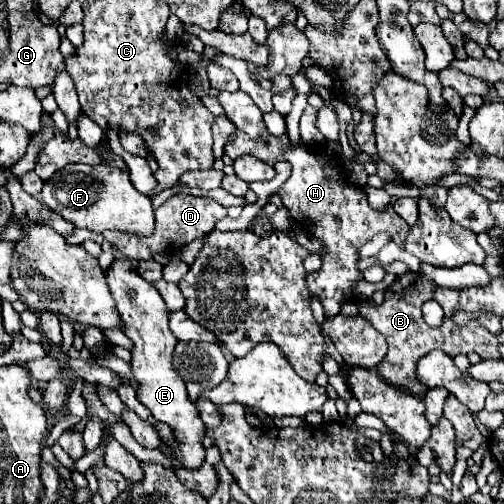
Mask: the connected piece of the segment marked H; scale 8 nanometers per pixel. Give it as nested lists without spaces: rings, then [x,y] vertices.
[[[235,130],[225,144],[225,154],[233,160],[237,156],[251,154],[271,166],[281,160],[291,164],[291,176],[277,190],[277,194],[281,196],[281,202],[289,210],[291,218],[305,232],[309,232],[313,238],[325,244],[327,252],[321,258],[323,266],[319,268],[319,272],[307,274],[307,284],[309,284],[309,292],[321,298],[327,318],[341,314],[341,304],[355,300],[353,288],[363,278],[357,268],[358,251],[361,246],[379,232],[397,234],[401,230],[403,232],[411,230],[407,224],[401,228],[401,218],[393,212],[393,208],[385,212],[373,210],[361,186],[351,182],[351,178],[347,176],[347,168],[341,164],[337,156],[329,154],[325,148],[311,148],[303,142],[293,146],[287,132],[283,136],[273,136],[269,132],[263,132],[259,138],[253,140],[245,132]]]

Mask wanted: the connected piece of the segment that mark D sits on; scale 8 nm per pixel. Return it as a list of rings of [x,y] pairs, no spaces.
[[[179,194],[179,196],[169,198],[161,208],[155,210],[155,230],[149,238],[131,236],[129,232],[103,232],[103,236],[105,240],[113,242],[123,256],[133,258],[133,260],[149,260],[153,258],[153,254],[176,252],[183,246],[187,246],[189,242],[193,242],[195,238],[209,234],[211,230],[215,230],[215,224],[225,216],[227,216],[227,208],[217,204],[211,198]]]

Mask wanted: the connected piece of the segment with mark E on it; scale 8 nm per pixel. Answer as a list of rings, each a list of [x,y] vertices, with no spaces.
[[[113,260],[109,272],[107,272],[107,284],[109,292],[117,304],[119,318],[123,322],[123,334],[133,342],[131,350],[131,372],[135,376],[137,388],[137,400],[151,412],[151,416],[157,422],[163,422],[173,432],[173,446],[169,448],[169,456],[185,470],[197,470],[205,462],[205,424],[199,416],[197,406],[191,402],[185,382],[181,376],[177,376],[173,368],[173,350],[177,344],[177,338],[169,330],[169,310],[165,308],[165,302],[161,300],[159,292],[153,288],[151,282],[145,282],[137,272],[133,272],[133,266],[129,260]]]

